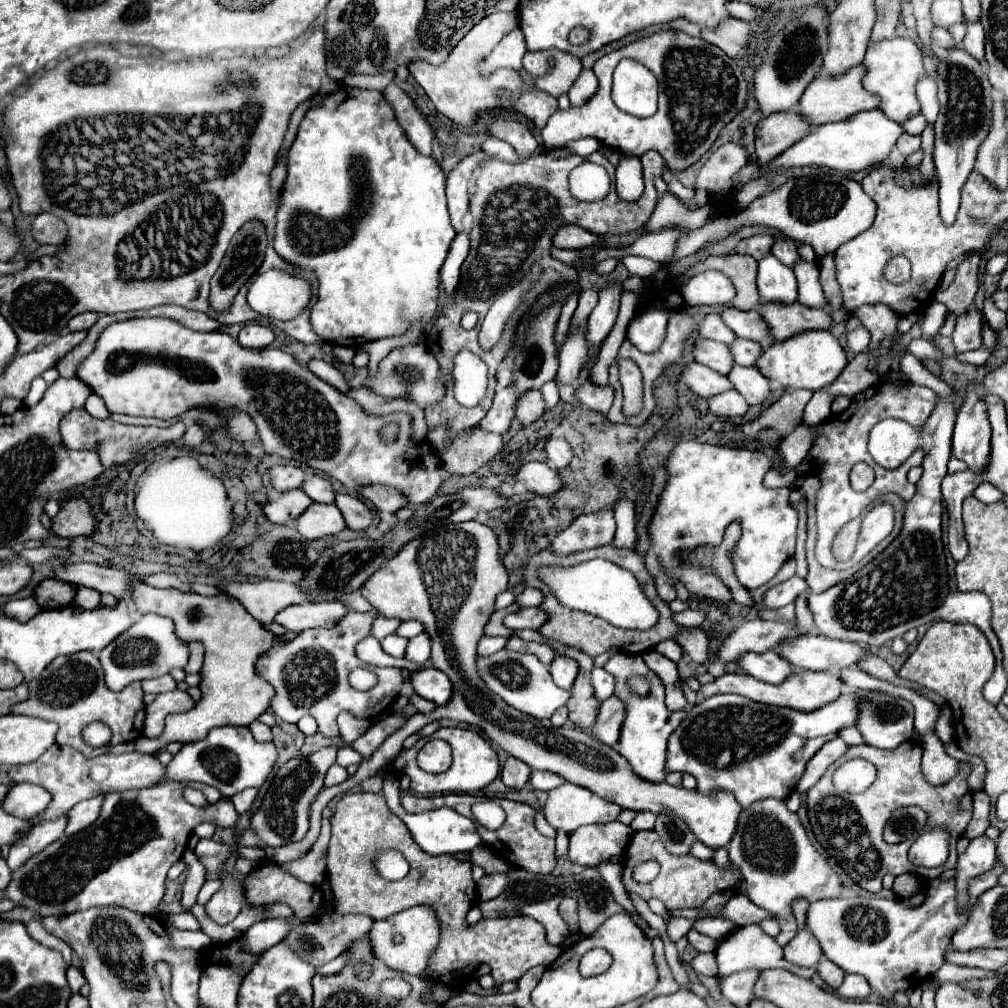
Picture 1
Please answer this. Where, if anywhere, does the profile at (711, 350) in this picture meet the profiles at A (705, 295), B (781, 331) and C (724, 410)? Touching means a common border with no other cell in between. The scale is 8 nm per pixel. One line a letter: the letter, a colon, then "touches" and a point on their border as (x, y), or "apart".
A: apart
B: apart
C: apart

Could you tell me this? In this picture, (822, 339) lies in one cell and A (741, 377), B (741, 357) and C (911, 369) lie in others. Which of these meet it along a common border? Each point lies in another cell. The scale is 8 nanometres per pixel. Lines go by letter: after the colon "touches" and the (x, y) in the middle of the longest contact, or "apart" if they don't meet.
A: touches (764, 375)
B: touches (760, 356)
C: apart

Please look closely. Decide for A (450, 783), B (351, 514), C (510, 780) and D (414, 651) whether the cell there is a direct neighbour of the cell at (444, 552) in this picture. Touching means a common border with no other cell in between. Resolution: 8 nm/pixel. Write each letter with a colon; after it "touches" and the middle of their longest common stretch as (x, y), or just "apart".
A: touches (393, 757)
B: apart
C: touches (521, 760)
D: touches (429, 642)

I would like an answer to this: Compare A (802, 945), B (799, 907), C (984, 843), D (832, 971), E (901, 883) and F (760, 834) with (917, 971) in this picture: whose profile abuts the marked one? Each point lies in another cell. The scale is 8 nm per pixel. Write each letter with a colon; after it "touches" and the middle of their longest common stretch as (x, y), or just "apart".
A: touches (816, 940)
B: touches (805, 914)
C: touches (968, 888)
D: touches (834, 963)
E: touches (911, 895)
F: touches (827, 897)

